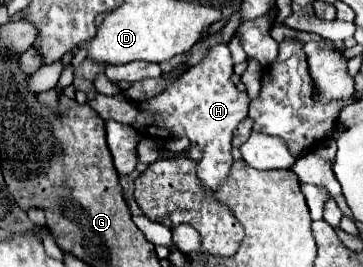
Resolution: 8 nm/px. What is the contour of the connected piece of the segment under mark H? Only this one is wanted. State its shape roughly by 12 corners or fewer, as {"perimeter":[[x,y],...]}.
{"perimeter":[[215,44],[151,100],[97,94],[103,120],[145,137],[185,136],[209,156],[197,178],[217,192],[251,102]]}

